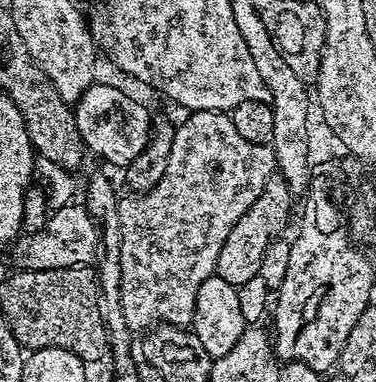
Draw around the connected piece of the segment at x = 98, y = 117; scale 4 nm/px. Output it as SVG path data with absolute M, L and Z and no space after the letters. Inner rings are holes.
M95 82L88 90L84 90L72 111L83 145L110 164L130 164L132 158L136 158L136 154L140 154L150 140L152 115L149 110L137 104L128 93L118 88L109 88L102 82Z

